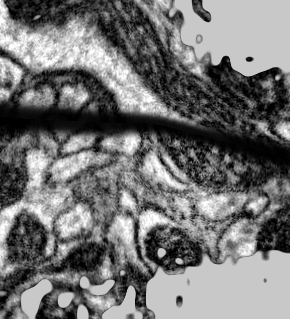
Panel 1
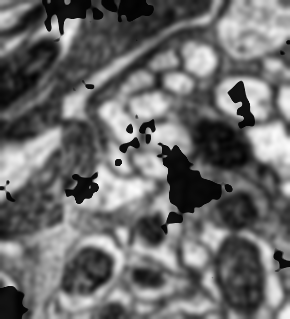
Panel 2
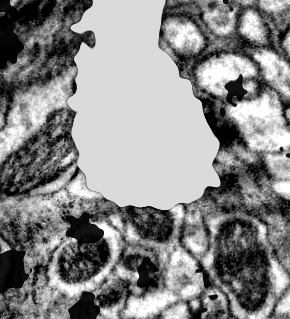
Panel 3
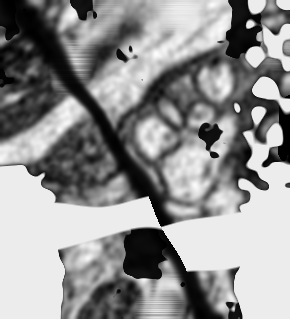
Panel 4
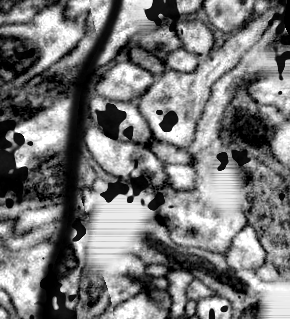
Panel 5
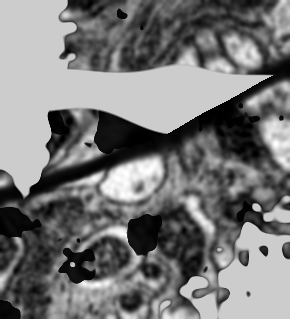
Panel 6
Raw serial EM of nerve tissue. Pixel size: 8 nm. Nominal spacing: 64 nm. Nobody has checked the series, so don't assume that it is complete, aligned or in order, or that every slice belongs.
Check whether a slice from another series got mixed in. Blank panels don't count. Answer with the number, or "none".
none

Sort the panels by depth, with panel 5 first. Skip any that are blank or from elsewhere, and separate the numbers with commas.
5, 4, 1, 2, 3, 6

